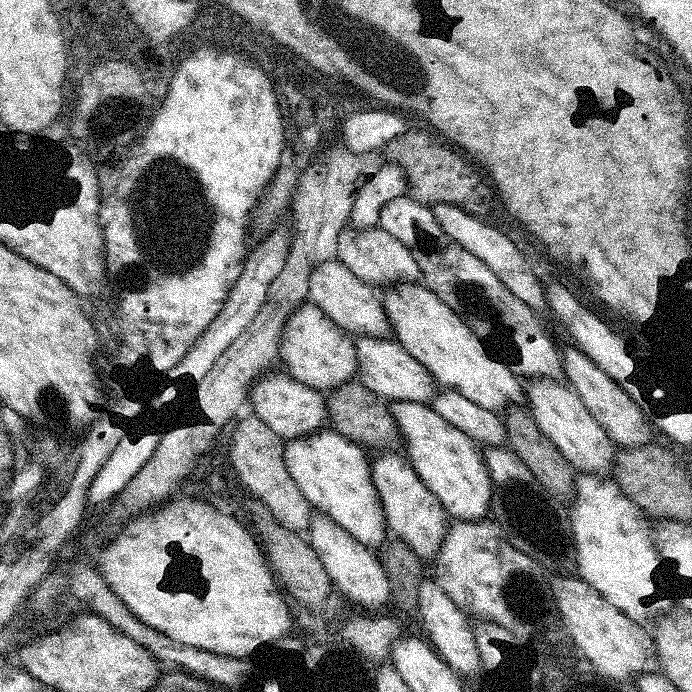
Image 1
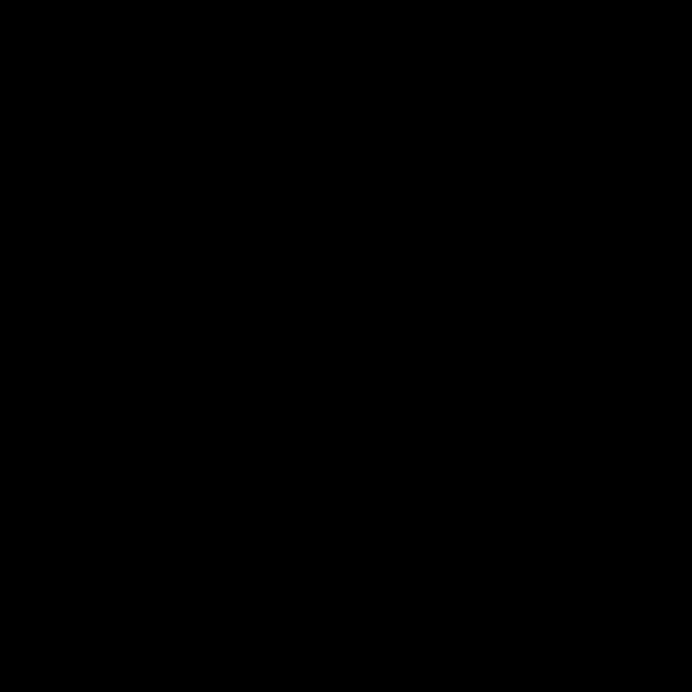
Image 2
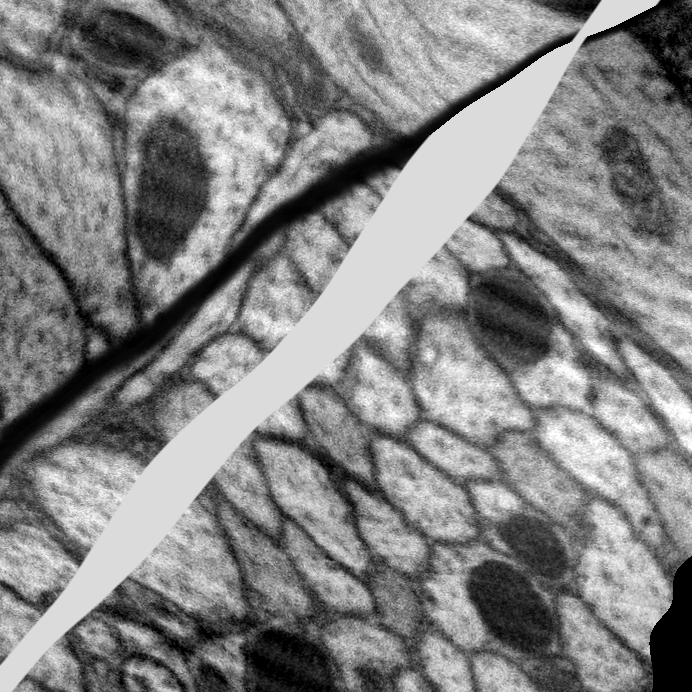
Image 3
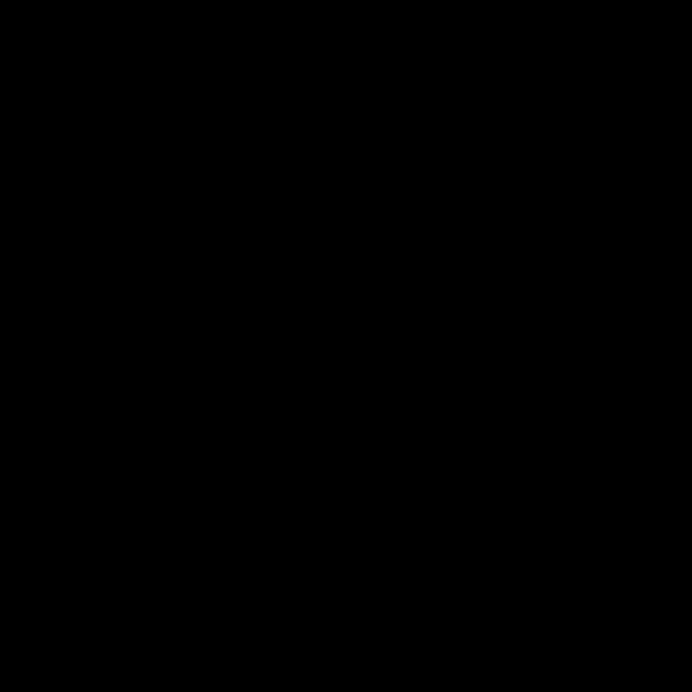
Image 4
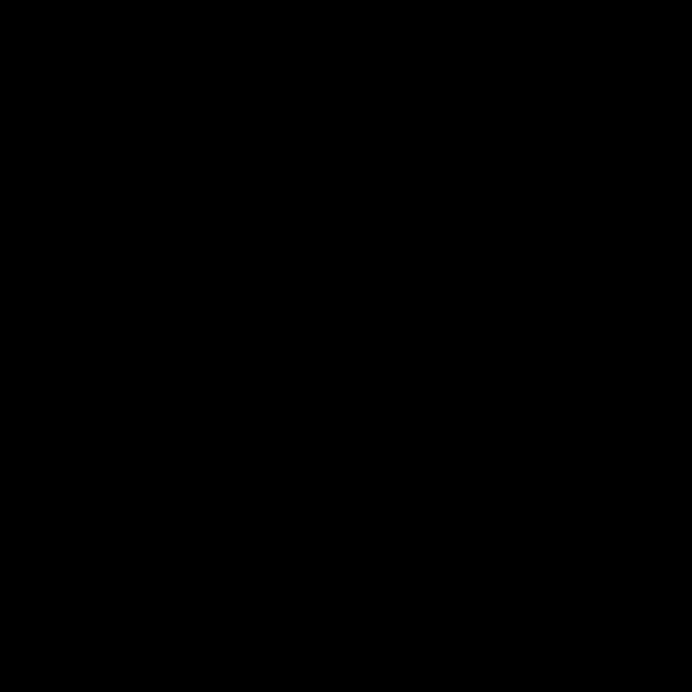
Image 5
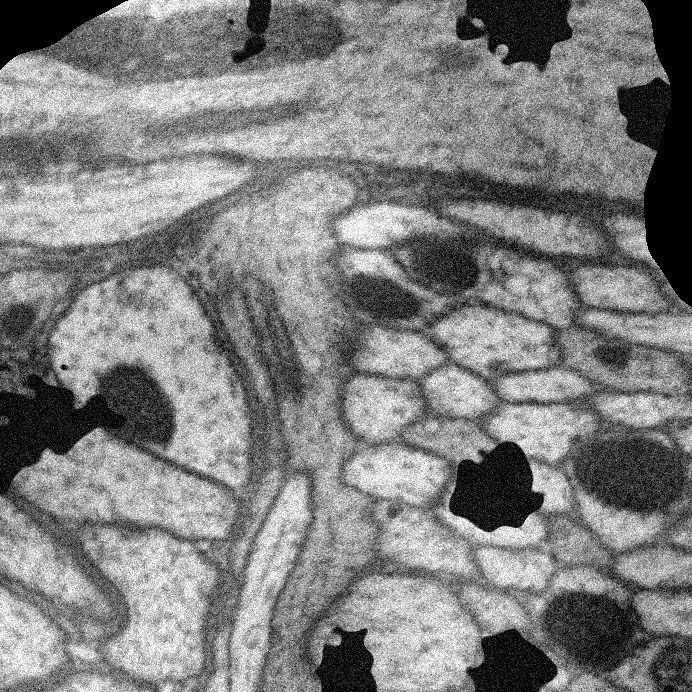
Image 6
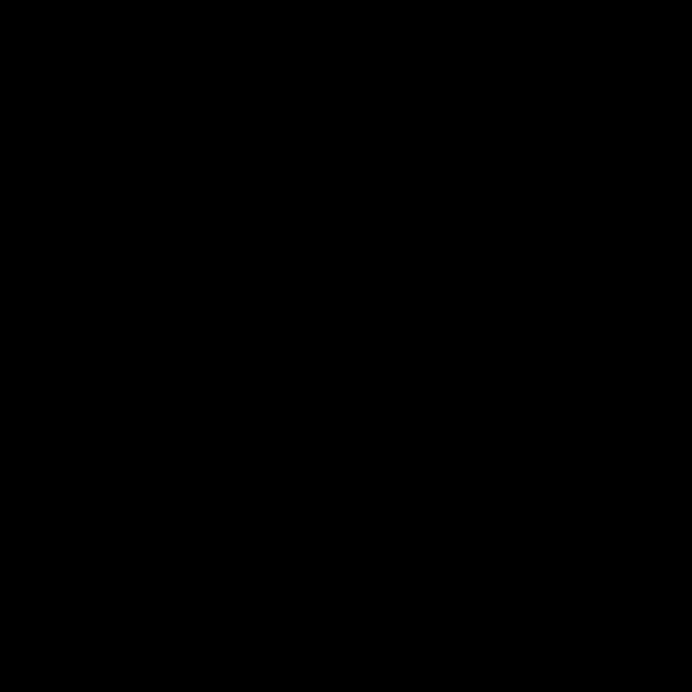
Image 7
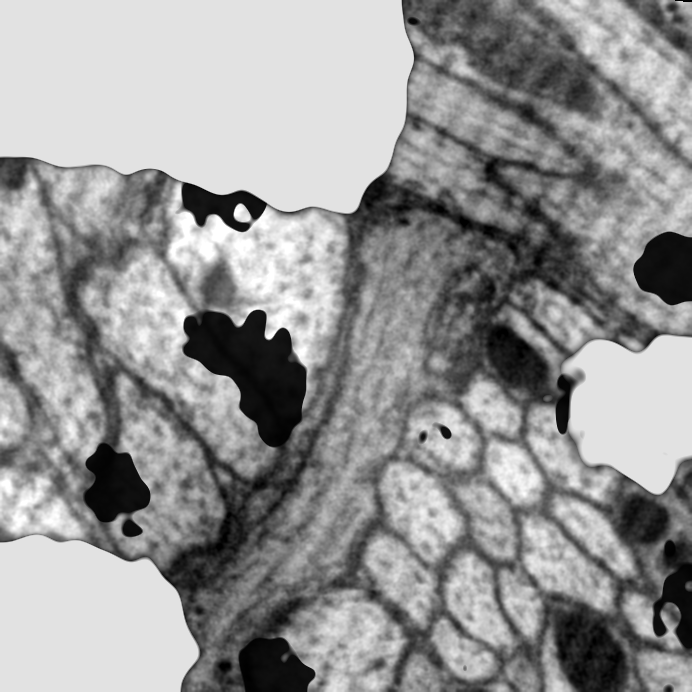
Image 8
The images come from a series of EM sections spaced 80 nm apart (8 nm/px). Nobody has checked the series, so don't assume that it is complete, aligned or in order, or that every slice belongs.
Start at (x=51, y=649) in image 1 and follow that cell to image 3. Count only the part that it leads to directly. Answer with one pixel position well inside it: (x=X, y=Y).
(x=25, y=563)

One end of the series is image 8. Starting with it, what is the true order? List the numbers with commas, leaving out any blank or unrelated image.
8, 6, 3, 1

